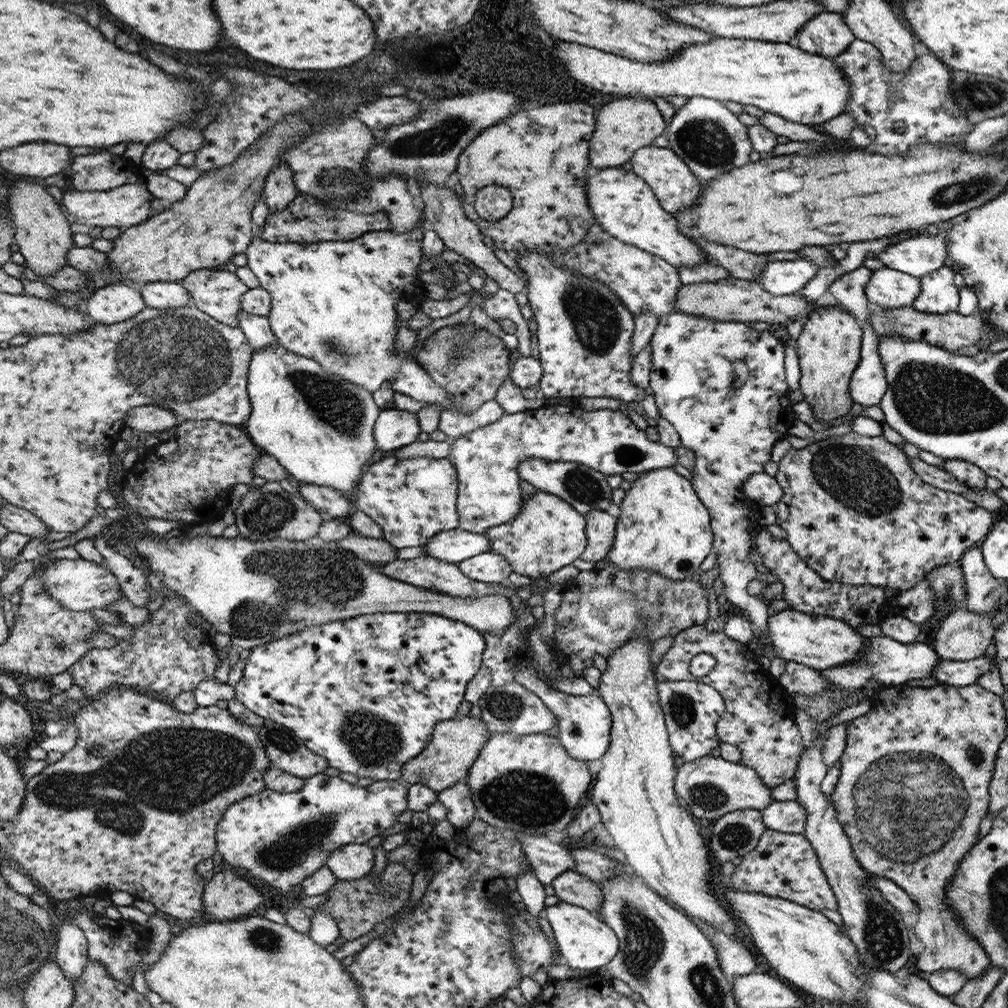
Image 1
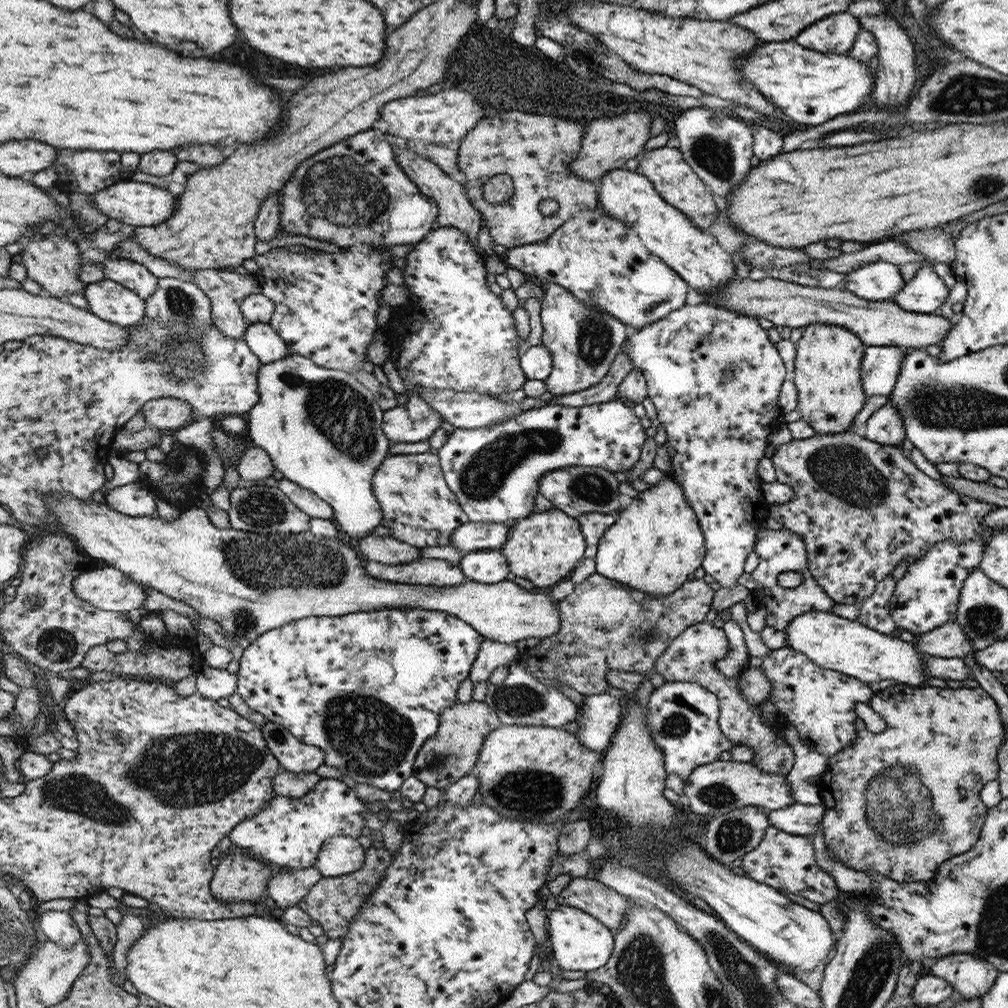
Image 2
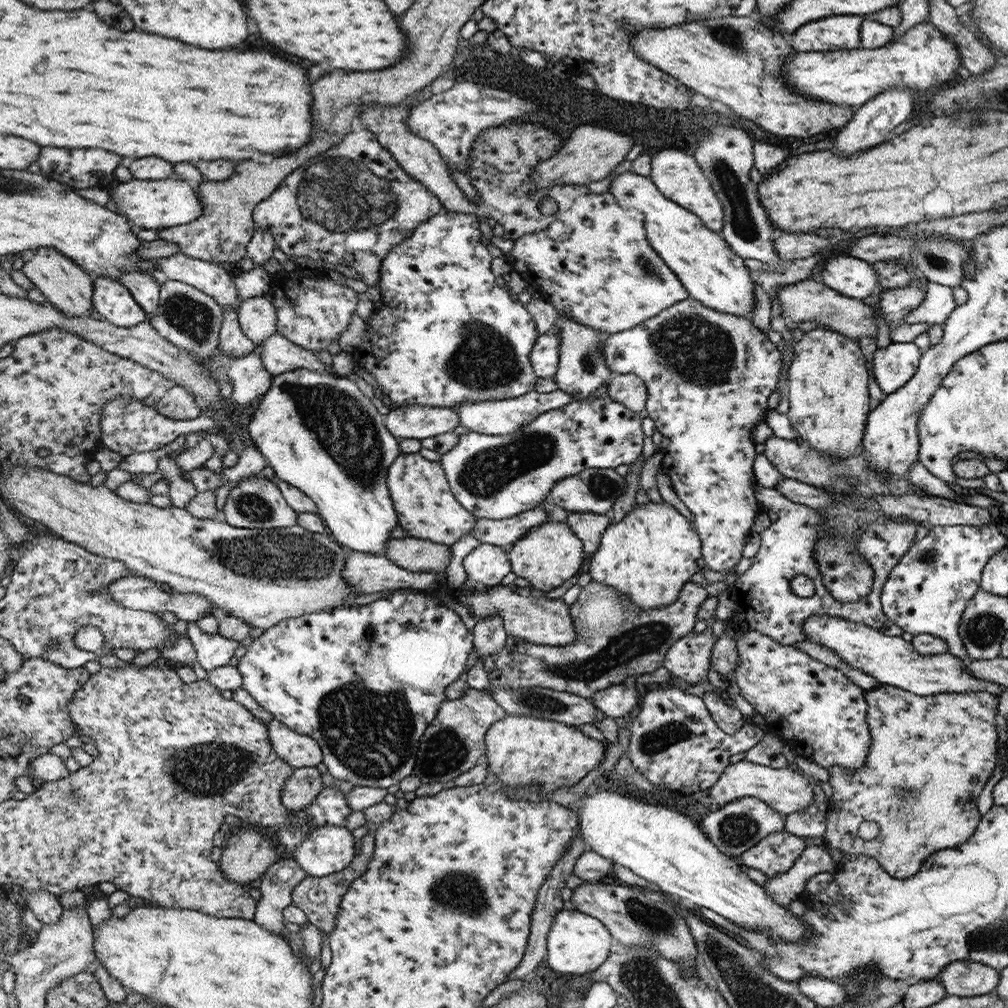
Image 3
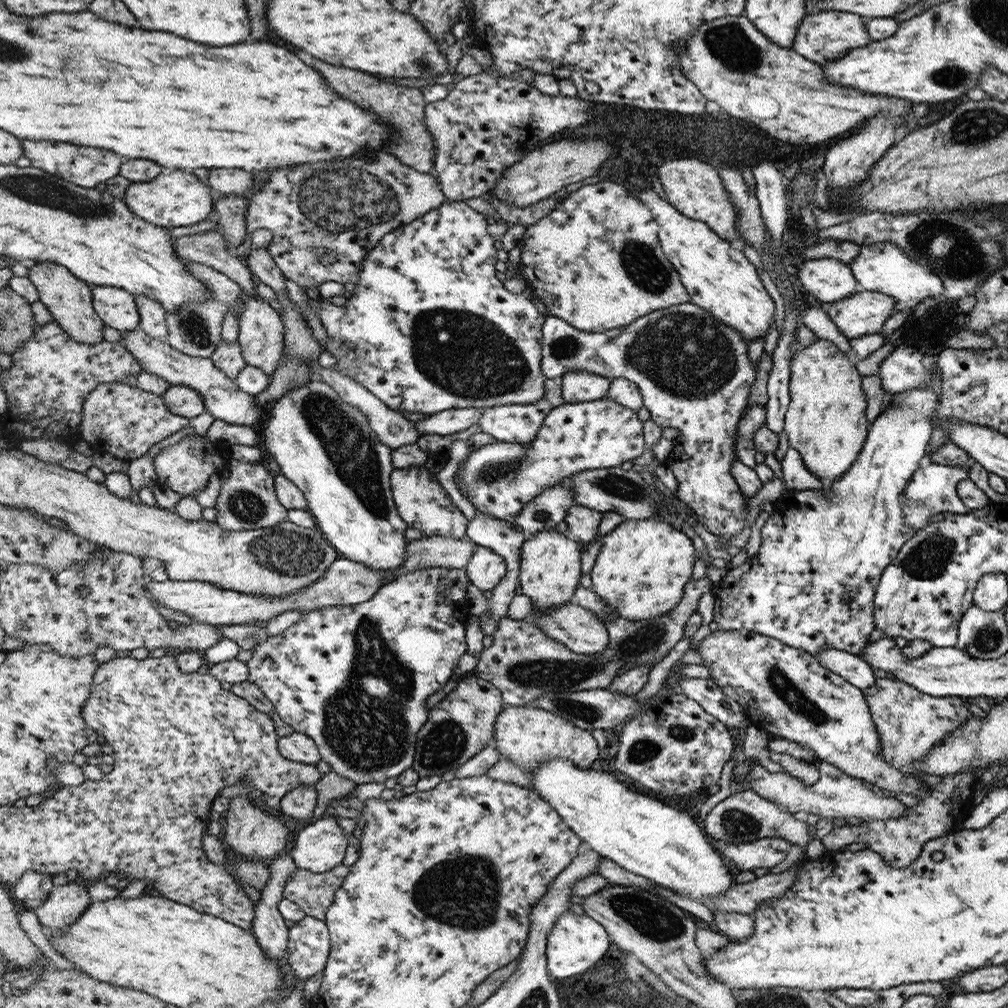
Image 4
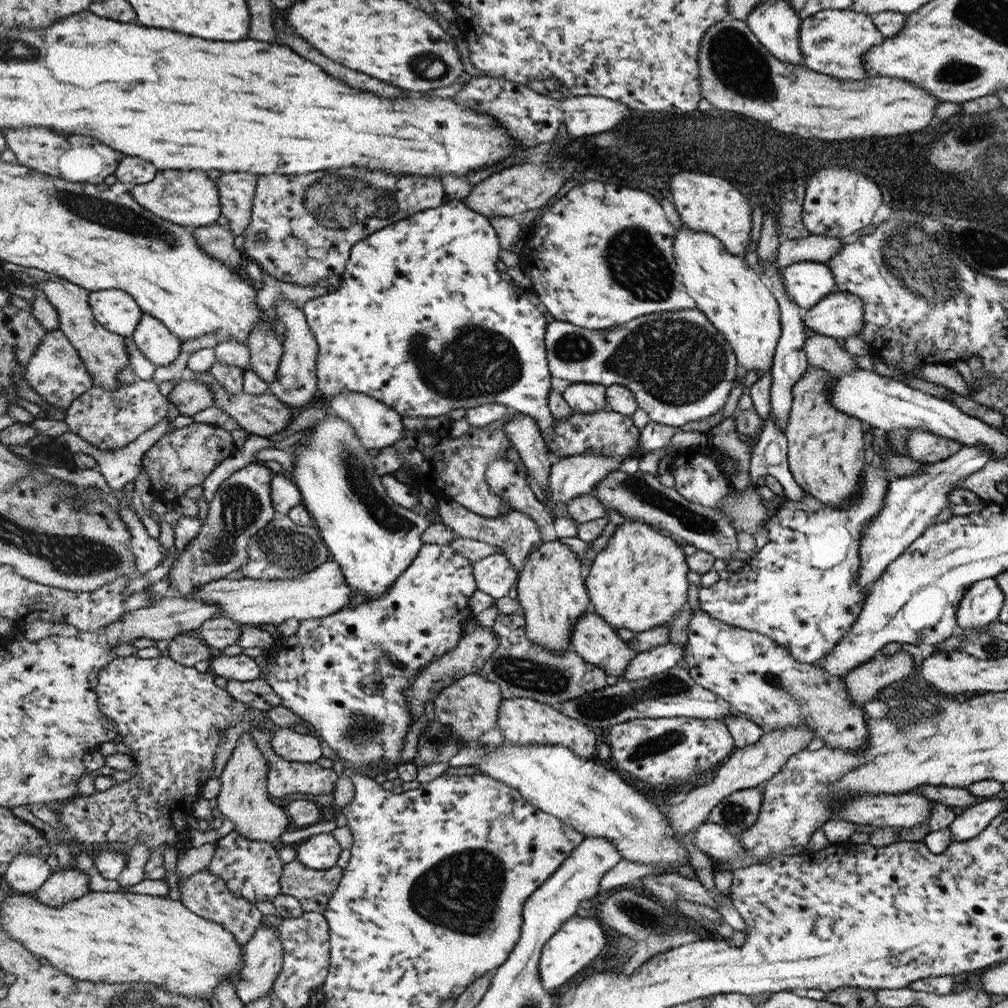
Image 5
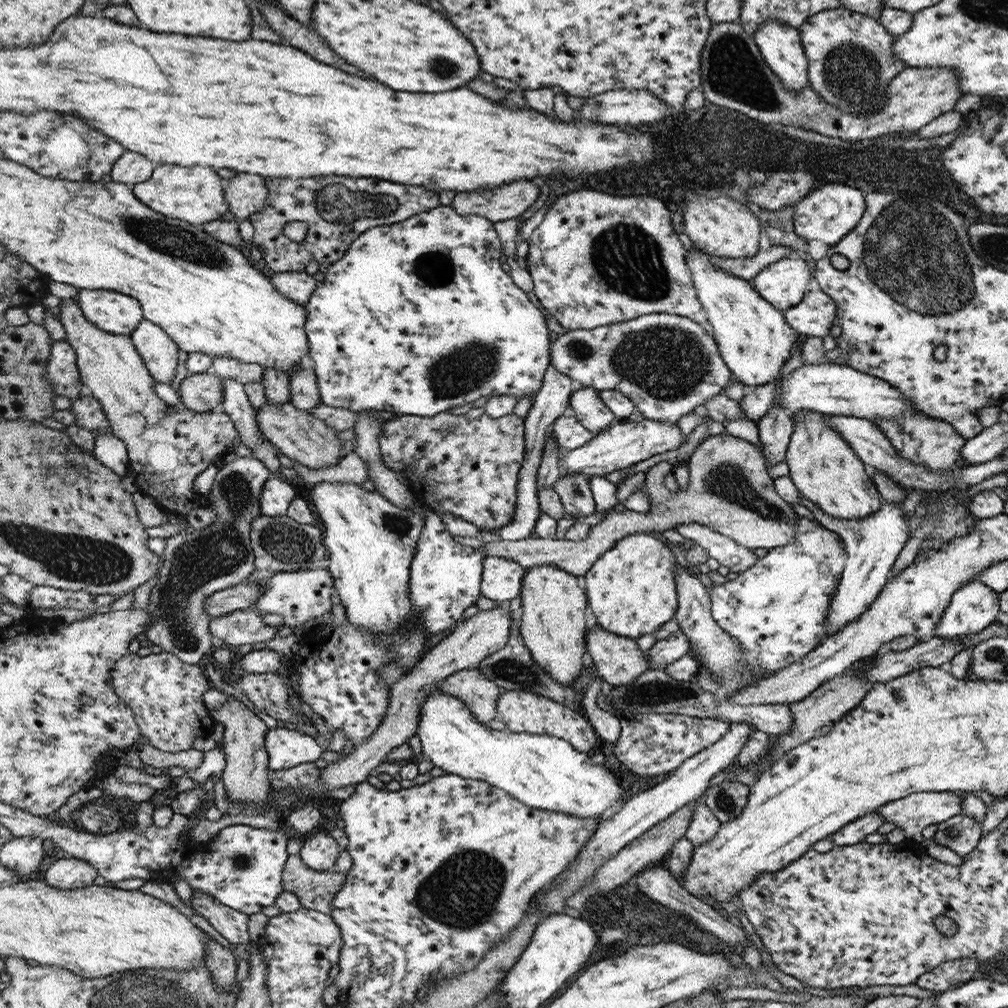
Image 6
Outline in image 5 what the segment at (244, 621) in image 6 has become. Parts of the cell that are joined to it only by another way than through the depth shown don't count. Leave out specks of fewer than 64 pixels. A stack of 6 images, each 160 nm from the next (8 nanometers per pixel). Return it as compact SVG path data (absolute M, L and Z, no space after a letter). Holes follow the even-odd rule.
M214 617L202 624L201 629L195 631L204 644L214 651L223 650L226 646L237 644L243 626L240 623L223 617Z

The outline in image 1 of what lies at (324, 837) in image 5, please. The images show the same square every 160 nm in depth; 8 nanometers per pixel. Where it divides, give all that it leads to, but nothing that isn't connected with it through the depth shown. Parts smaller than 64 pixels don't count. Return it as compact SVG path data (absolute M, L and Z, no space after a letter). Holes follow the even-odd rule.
M367 843L347 844L329 856L327 867L346 883L363 878L374 868L374 850Z

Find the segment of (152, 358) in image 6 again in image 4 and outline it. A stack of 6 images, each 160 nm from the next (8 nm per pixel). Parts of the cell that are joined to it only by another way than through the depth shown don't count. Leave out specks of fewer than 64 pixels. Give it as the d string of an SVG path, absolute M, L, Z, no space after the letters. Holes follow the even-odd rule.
M136 295L135 303L138 305L140 323L138 328L147 335L167 342L166 312L157 300L144 295Z

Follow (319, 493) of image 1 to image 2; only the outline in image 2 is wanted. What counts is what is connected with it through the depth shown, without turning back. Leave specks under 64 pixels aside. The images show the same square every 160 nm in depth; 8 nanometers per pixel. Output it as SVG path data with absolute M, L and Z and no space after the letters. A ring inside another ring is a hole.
M278 480L276 485L289 496L290 500L308 513L311 518L322 518L324 520L332 520L334 518L334 509L328 501L319 497L315 492L302 488L299 484L293 483L291 480Z

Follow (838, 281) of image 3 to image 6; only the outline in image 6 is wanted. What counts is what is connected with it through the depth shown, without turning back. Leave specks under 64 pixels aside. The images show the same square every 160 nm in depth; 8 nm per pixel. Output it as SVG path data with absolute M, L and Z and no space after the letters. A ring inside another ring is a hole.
M786 257L759 272L750 282L762 296L781 311L805 299L813 277L808 258Z

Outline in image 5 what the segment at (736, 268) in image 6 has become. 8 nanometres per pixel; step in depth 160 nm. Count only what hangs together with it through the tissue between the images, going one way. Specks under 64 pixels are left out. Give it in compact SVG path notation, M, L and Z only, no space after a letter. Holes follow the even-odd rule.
M810 235L799 239L783 239L775 265L783 269L797 262L828 262L843 246L842 239Z

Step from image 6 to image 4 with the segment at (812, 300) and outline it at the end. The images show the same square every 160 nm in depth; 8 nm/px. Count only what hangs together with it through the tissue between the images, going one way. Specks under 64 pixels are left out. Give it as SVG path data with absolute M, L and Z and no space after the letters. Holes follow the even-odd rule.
M857 291L825 305L827 315L848 340L876 334L893 314L897 300L874 291Z

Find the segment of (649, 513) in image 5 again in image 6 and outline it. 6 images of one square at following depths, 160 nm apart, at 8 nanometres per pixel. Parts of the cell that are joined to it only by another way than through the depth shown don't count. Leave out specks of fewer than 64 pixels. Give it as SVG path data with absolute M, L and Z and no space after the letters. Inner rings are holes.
M685 522L676 525L674 532L678 532L688 541L697 541L710 558L728 567L732 573L744 573L758 562L754 550L737 544L729 536L713 531L709 526L697 522Z

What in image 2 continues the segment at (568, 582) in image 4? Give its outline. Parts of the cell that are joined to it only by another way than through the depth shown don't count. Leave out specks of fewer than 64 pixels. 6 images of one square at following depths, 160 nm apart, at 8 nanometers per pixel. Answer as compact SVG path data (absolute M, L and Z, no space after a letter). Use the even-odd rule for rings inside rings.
M556 507L546 511L532 511L526 518L513 521L507 532L506 544L501 552L510 562L511 572L518 577L524 577L536 587L556 586L562 582L566 574L570 574L578 560L584 555L584 542L581 524L577 517L568 516L562 509Z

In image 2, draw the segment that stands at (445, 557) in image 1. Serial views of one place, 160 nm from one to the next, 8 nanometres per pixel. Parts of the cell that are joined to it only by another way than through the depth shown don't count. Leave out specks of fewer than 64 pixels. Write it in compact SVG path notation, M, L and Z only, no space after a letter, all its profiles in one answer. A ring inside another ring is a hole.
M513 521L506 523L472 522L458 527L451 536L451 546L460 550L462 555L476 550L501 549L506 544L507 532Z

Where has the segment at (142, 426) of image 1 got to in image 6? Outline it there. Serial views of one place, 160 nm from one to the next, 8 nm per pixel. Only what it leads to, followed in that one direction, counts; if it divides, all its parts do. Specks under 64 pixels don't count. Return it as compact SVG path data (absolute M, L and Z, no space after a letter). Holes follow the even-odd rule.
M194 374L180 383L179 395L188 410L212 411L223 402L223 379L216 374Z

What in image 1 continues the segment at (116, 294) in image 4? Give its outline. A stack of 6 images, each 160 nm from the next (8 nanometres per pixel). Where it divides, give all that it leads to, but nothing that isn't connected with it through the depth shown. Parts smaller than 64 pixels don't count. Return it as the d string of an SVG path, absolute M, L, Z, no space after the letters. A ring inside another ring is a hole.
M124 282L101 286L90 295L86 304L92 319L105 325L131 319L146 307L138 287Z

